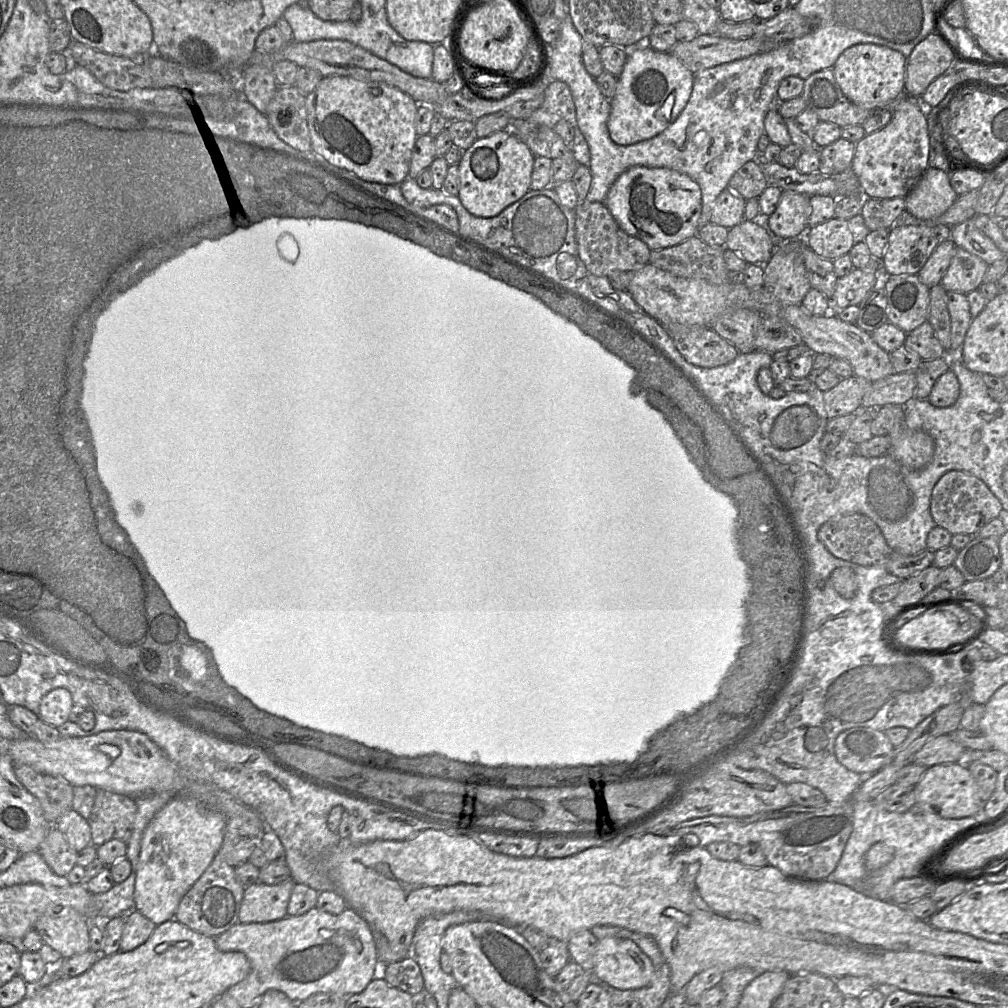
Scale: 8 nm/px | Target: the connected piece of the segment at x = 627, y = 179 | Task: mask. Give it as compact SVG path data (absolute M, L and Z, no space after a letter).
M631 167L617 178L604 203L619 227L645 242L651 251L680 244L699 231L702 210L700 186L690 176L677 170Z

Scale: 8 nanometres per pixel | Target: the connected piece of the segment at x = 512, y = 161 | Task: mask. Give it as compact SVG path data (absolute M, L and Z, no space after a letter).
M511 129L477 139L458 164L459 194L463 206L474 216L490 218L529 192L535 155Z

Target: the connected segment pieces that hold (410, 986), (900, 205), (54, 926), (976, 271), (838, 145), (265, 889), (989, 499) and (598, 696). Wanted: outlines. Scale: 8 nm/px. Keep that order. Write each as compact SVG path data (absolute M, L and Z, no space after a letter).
M412 956L378 967L378 974L392 987L396 987L415 997L424 991L421 969Z
M905 197L890 199L864 198L861 215L870 231L891 229L905 210Z
M64 907L55 915L42 916L33 930L41 936L43 943L60 953L63 959L90 950L90 921L71 907Z
M955 246L955 254L940 284L946 291L967 295L984 282L988 264L976 255Z
M839 138L819 149L818 172L825 176L836 176L851 167L855 154L855 143Z
M292 878L275 885L256 882L244 888L239 923L264 923L287 916L287 906L295 882Z
M951 470L943 474L933 487L930 512L936 525L952 535L975 536L980 529L998 517L1002 505L987 485L977 477L962 471Z
M268 217L268 218L265 218L265 219L263 219L263 220L260 220L260 219L258 219L258 220L256 220L256 221L254 221L254 222L252 222L252 223L250 223L250 224L247 224L247 225L245 225L245 226L244 226L244 227L242 227L242 228L240 228L240 229L237 229L237 231L233 231L233 232L231 232L231 233L229 233L229 234L227 234L227 235L225 235L225 236L222 236L222 237L220 237L220 238L218 238L218 239L214 239L214 240L210 240L210 239L204 239L204 240L202 240L202 241L201 241L201 242L199 242L199 243L198 243L198 244L197 244L197 245L195 245L195 246L193 246L193 247L190 247L190 248L188 248L188 249L186 249L186 250L184 250L184 251L183 251L183 252L182 252L182 253L181 253L181 254L179 254L179 255L178 255L178 256L176 256L176 257L174 257L174 258L172 258L172 259L170 259L170 260L167 260L167 261L164 261L164 262L163 262L163 263L161 263L161 264L160 264L160 265L158 265L158 266L157 266L157 267L156 267L156 268L155 268L155 269L154 269L154 270L152 270L152 271L151 271L151 272L149 272L149 273L148 273L148 274L146 274L146 275L145 275L145 276L143 276L143 277L142 277L142 278L141 278L141 279L140 279L140 280L139 280L139 281L138 281L138 282L137 282L137 283L136 283L136 284L134 284L134 285L133 285L133 286L132 286L132 287L130 287L130 288L128 288L128 289L127 289L127 290L125 290L125 291L124 291L124 292L121 292L121 293L119 293L119 294L118 294L118 295L116 295L116 296L115 296L115 297L114 297L114 298L113 298L113 299L112 299L112 300L111 300L111 301L110 301L110 302L109 302L109 303L108 303L108 304L107 304L107 306L106 306L106 307L105 307L105 308L104 308L104 309L103 309L103 310L102 310L102 312L101 312L101 313L100 313L100 314L99 314L99 315L98 315L98 316L97 316L97 318L96 318L96 320L95 320L95 322L94 322L94 326L93 326L93 331L92 331L92 337L91 337L91 342L90 342L90 345L89 345L89 348L88 348L88 351L87 351L87 353L86 353L86 356L85 356L85 358L84 358L84 361L83 361L83 367L84 367L84 374L83 374L83 379L82 379L82 389L81 389L81 395L80 395L80 405L81 405L81 408L82 408L82 410L83 410L83 413L84 413L84 415L85 415L85 418L86 418L86 420L87 420L87 423L88 423L88 427L89 427L89 431L90 431L90 435L91 435L91 439L92 439L92 445L93 445L93 449L94 449L94 454L95 454L95 458L96 458L96 466L97 466L97 472L98 472L98 475L99 475L99 478L100 478L100 480L101 480L101 482L102 482L102 484L103 484L103 485L104 485L104 487L105 487L105 488L106 488L106 490L107 490L107 492L108 492L108 495L109 495L109 498L110 498L110 501L111 501L111 504L112 504L112 507L113 507L113 509L114 509L114 511L115 511L115 514L116 514L116 517L117 517L117 521L118 521L118 522L119 522L119 524L120 524L120 525L121 525L121 526L122 526L122 528L123 528L123 529L124 529L124 530L125 530L125 531L126 531L126 532L127 532L127 533L128 533L128 535L129 535L129 537L130 537L130 539L131 539L131 541L132 541L132 543L133 543L133 545L134 545L134 546L135 546L135 548L136 548L136 550L137 550L137 552L138 552L138 553L139 553L139 555L140 555L140 556L141 556L141 558L142 558L142 559L143 559L143 561L144 561L144 564L145 564L145 566L146 566L146 568L147 568L147 570L148 570L148 572L149 572L149 573L150 573L150 574L151 574L151 575L152 575L152 577L153 577L153 578L154 578L154 579L155 579L155 580L156 580L156 581L157 581L157 583L158 583L158 584L159 584L159 585L160 585L160 587L161 587L161 588L162 588L162 590L163 590L163 591L164 591L164 593L165 593L165 594L166 594L166 597L167 597L167 598L168 598L168 599L169 599L169 601L170 601L170 603L171 603L171 605L172 605L172 607L173 607L173 608L174 608L174 610L175 610L175 611L176 611L176 612L177 612L177 613L178 613L178 615L179 615L179 616L180 616L180 617L181 617L181 618L182 618L182 620L183 620L183 621L184 621L184 622L185 622L185 624L186 624L186 627L187 627L187 630L188 630L188 633L189 633L189 634L190 634L190 635L191 635L191 636L192 636L192 637L194 637L194 638L196 638L196 639L199 639L199 640L201 640L201 641L203 641L203 642L205 642L205 643L206 643L206 644L207 644L207 645L208 645L208 646L209 646L209 647L210 647L210 649L211 649L211 650L212 650L212 653L213 653L213 655L214 655L214 658L215 658L215 660L216 660L216 662L217 662L217 665L218 665L218 668L219 668L219 670L220 670L220 673L221 673L221 675L222 675L222 677L223 677L223 678L224 678L224 680L225 680L225 681L226 681L226 682L227 682L227 683L228 683L228 684L230 684L230 685L232 685L232 686L233 686L233 687L235 687L235 688L236 688L236 689L237 689L237 690L238 690L238 691L240 691L240 692L241 692L241 693L242 693L242 694L243 694L243 695L245 695L245 696L246 696L246 697L247 697L247 698L249 698L249 699L250 699L250 700L251 700L251 701L252 701L252 702L253 702L253 703L254 703L254 704L255 704L255 705L257 705L257 706L258 706L258 707L259 707L259 708L261 708L261 709L264 709L264 710L266 710L266 711L268 711L268 712L270 712L270 713L273 713L273 714L276 714L276 715L278 715L278 716L283 716L283 717L286 717L286 718L288 718L288 719L289 719L289 720L291 720L291 721L293 721L293 722L295 722L295 723L297 723L297 724L299 724L299 725L302 725L302 726L307 726L307 727L311 727L311 728L314 728L314 729L319 729L319 730L322 730L322 731L325 731L325 732L329 732L329 733L334 733L334 734L337 734L337 735L340 735L340 736L345 736L345 737L348 737L348 738L350 738L350 739L354 739L354 740L357 740L357 741L360 741L360 742L362 742L362 743L364 743L364 744L366 744L366 745L367 745L367 746L370 746L370 747L378 747L378 748L381 748L381 749L386 749L386 750L389 750L389 751L390 751L390 752L392 752L392 753L394 753L394 754L396 754L396 755L419 755L419 754L425 754L425 753L429 753L429 752L438 752L438 753L442 753L442 754L444 754L444 755L446 755L446 756L448 756L448 757L450 757L450 758L453 758L453 759L458 759L458 760L462 760L462 761L466 761L466 762L481 762L481 763L483 763L483 764L487 764L487 765L501 765L501 764L512 764L512 765L521 765L521 766L553 766L553 765L555 765L555 766L565 766L565 765L577 765L577 764L588 764L588 765L590 765L590 764L597 764L597 763L606 763L606 762L614 762L614 761L626 761L626 762L632 762L632 761L634 761L634 760L635 760L635 759L636 759L636 758L637 758L637 757L638 757L638 756L639 756L639 755L640 755L640 754L641 754L641 753L642 753L642 752L643 752L643 750L644 750L644 748L645 748L645 747L646 747L646 744L647 744L647 742L648 742L648 740L649 740L649 739L650 739L650 737L651 737L651 736L652 736L652 735L653 735L653 734L654 734L654 733L655 733L655 732L656 732L656 731L657 731L657 730L659 730L659 729L660 729L660 728L662 728L662 727L663 727L663 726L664 726L664 725L666 725L666 724L667 724L667 723L668 723L668 722L670 722L670 721L671 721L671 720L672 720L672 719L673 719L673 718L675 718L675 717L676 717L676 716L677 716L677 715L679 715L679 714L682 714L682 713L689 713L689 712L692 712L692 711L694 711L694 710L695 710L695 709L697 709L697 708L698 708L698 707L700 707L700 706L702 706L702 705L704 705L704 704L706 704L706 703L708 703L708 702L710 702L710 701L712 701L712 700L713 700L713 699L714 699L714 698L715 698L715 697L716 697L716 695L717 695L717 693L718 693L718 691L719 691L719 687L720 687L720 684L721 684L721 682L722 682L722 680L723 680L723 678L724 678L724 677L725 677L725 675L726 675L726 674L727 674L727 672L728 672L728 671L729 671L729 669L730 669L730 668L731 668L731 666L732 666L732 664L733 664L733 663L734 663L734 661L735 661L735 659L736 659L736 656L737 656L737 653L738 653L738 651L739 651L739 649L740 649L740 647L741 647L741 645L742 645L742 642L743 642L743 630L744 630L744 624L745 624L745 615L746 615L746 604L747 604L747 600L748 600L748 596L749 596L749 594L750 594L750 578L749 578L749 574L748 574L748 570L747 570L747 568L746 568L746 566L745 566L745 564L744 564L744 562L743 562L743 561L742 561L742 559L741 559L741 557L740 557L740 556L739 556L739 553L738 553L738 549L737 549L737 543L736 543L736 537L735 537L735 522L736 522L736 515L737 515L737 514L736 514L736 510L735 510L735 508L734 508L734 505L733 505L733 503L732 503L732 502L731 502L731 500L730 500L730 499L729 499L729 498L728 498L728 497L727 497L727 496L726 496L726 495L725 495L725 494L723 494L723 493L722 493L722 492L720 492L720 491L718 491L718 490L716 490L716 489L715 489L715 488L714 488L714 487L713 487L713 486L712 486L712 485L710 485L710 484L709 484L709 483L708 483L708 482L707 482L707 481L706 481L706 480L705 480L705 479L704 479L704 478L703 478L703 476L702 476L702 473L701 473L701 472L700 472L700 470L699 470L699 469L698 469L698 468L697 468L697 466L696 466L696 465L695 465L695 464L694 464L694 463L693 463L693 462L692 462L692 461L691 461L691 460L690 460L690 459L689 459L689 457L688 457L688 454L687 454L687 453L686 453L686 450L685 450L685 448L684 448L684 447L683 447L683 445L682 445L682 443L681 443L681 442L680 442L680 440L679 440L679 439L678 439L678 438L677 438L677 436L676 436L676 435L675 435L675 433L674 433L674 431L673 431L673 430L672 430L672 428L671 428L671 426L670 426L670 425L669 425L669 424L668 424L668 422L667 422L667 421L666 421L666 420L665 420L665 418L664 418L664 417L663 417L663 415L662 415L662 414L661 414L661 413L660 413L660 412L659 412L659 411L657 411L657 410L656 410L656 409L653 409L653 408L652 408L652 407L651 407L651 406L650 406L650 405L648 405L648 403L646 403L646 401L645 401L645 399L644 399L644 398L643 398L643 397L635 397L635 396L632 396L632 395L631 395L631 394L630 394L630 393L629 393L629 385L630 385L630 383L631 383L631 380L632 380L632 378L633 378L633 370L632 370L632 369L631 369L631 368L630 368L630 367L629 367L629 366L627 366L627 365L626 365L626 364L625 364L625 362L624 362L624 361L623 361L623 360L621 360L621 359L620 359L620 358L618 358L618 357L617 357L617 356L615 356L615 355L613 355L613 354L611 354L611 353L609 353L609 352L608 352L608 351L606 351L606 350L605 350L605 349L604 349L604 348L603 348L603 347L602 347L602 346L601 346L601 344L600 344L600 343L599 343L599 342L598 342L598 341L597 341L597 340L595 340L595 339L594 339L594 338L592 338L592 337L591 337L591 336L588 336L588 335L585 335L585 334L584 334L584 333L582 333L582 331L581 331L581 330L580 330L580 329L579 329L579 328L578 328L578 327L577 327L577 326L576 326L576 325L575 325L575 324L574 324L574 323L572 323L572 322L570 322L570 321L567 321L567 320L565 320L565 319L564 319L564 318L562 318L562 317L561 317L561 316L559 316L559 315L557 315L557 314L555 314L555 313L553 313L553 312L552 312L552 311L551 311L551 310L550 310L550 309L549 309L549 308L548 308L548 307L546 307L546 306L545 306L545 305L544 305L544 304L543 304L543 303L542 303L542 302L540 302L540 301L539 301L539 300L538 300L538 299L536 299L536 298L535 298L535 297L534 297L534 296L533 296L533 295L531 295L531 294L529 294L529 293L526 293L526 292L523 292L523 291L520 291L520 290L518 290L518 289L516 289L516 288L514 288L514 287L510 287L510 286L508 286L508 285L506 285L506 284L504 284L504 283L502 283L502 282L500 282L500 281L497 281L497 280L494 280L494 279L491 279L491 278L490 278L490 277L488 277L488 276L487 276L487 275L485 275L485 274L483 274L483 273L481 273L481 272L478 272L478 271L475 271L475 270L473 270L473 269L471 269L471 268L469 268L469 267L468 267L468 266L465 266L465 265L462 265L462 264L459 264L459 263L456 263L456 262L454 262L454 261L451 261L451 260L449 260L449 259L445 259L445 258L440 258L440 257L438 257L438 256L436 256L436 255L435 255L435 254L433 254L433 253L432 253L432 252L430 252L430 251L429 251L429 250L428 250L428 249L426 249L426 248L423 248L423 247L421 247L421 246L418 246L418 245L416 245L416 244L413 244L413 243L411 243L411 242L408 242L408 241L406 241L406 240L402 240L402 239L401 239L401 238L399 238L399 237L397 237L397 236L395 236L395 235L392 235L392 234L389 234L389 233L387 233L387 232L385 232L385 231L383 231L383 230L380 230L380 229L377 229L377 228L368 228L368 227L366 227L366 226L364 226L364 225L361 225L361 224L356 224L356 223L352 223L352 222L349 222L349 221L338 221L338 220L323 220L323 219L318 219L318 218L305 218L305 219L295 219L295 218L284 218L284 217Z

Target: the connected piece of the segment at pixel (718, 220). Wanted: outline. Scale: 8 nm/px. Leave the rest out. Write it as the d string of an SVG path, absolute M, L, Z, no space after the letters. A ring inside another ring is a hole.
M728 187L715 201L710 222L731 229L744 220L746 200L735 194Z

